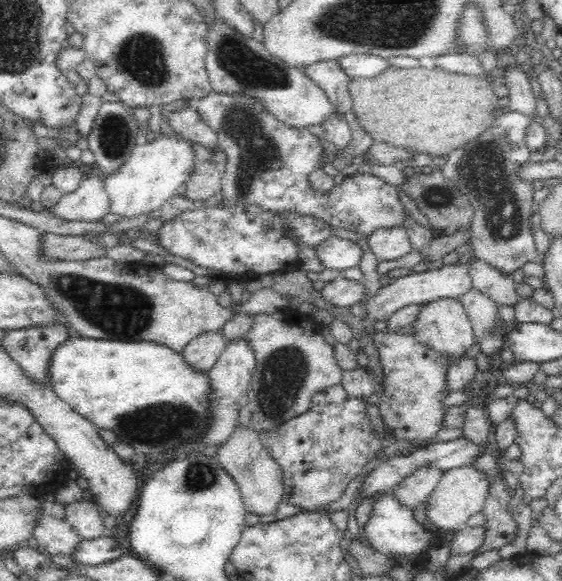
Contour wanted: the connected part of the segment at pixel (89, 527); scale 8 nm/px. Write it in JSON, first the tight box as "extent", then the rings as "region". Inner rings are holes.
{"extent":[65,500,108,540],"region":[[[93,500],[72,502],[65,509],[66,521],[82,540],[93,540],[108,533],[100,509]]]}

